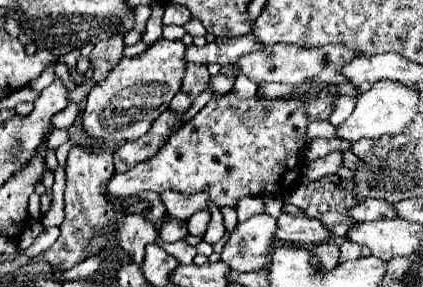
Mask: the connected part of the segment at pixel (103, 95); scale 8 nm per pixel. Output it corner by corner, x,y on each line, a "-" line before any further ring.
169,39
155,41
141,55
123,57
119,65
111,69
107,79
87,95
83,111
83,127
87,135
115,143
145,135
151,123
169,107
175,93
181,89
185,65
185,45

